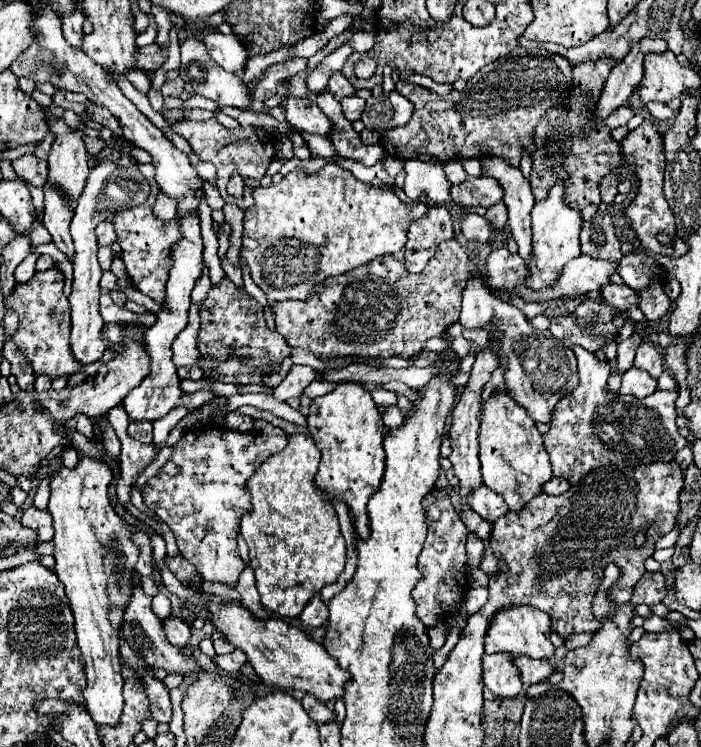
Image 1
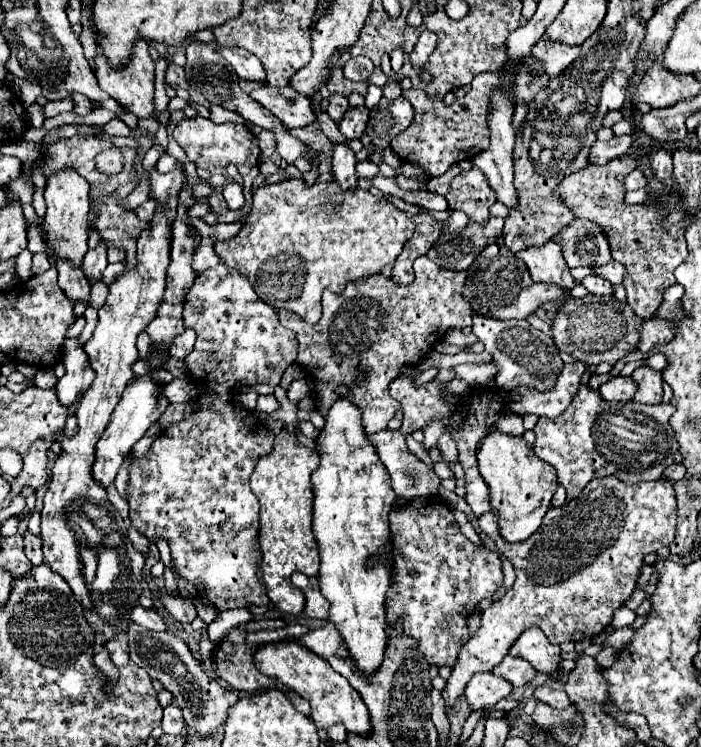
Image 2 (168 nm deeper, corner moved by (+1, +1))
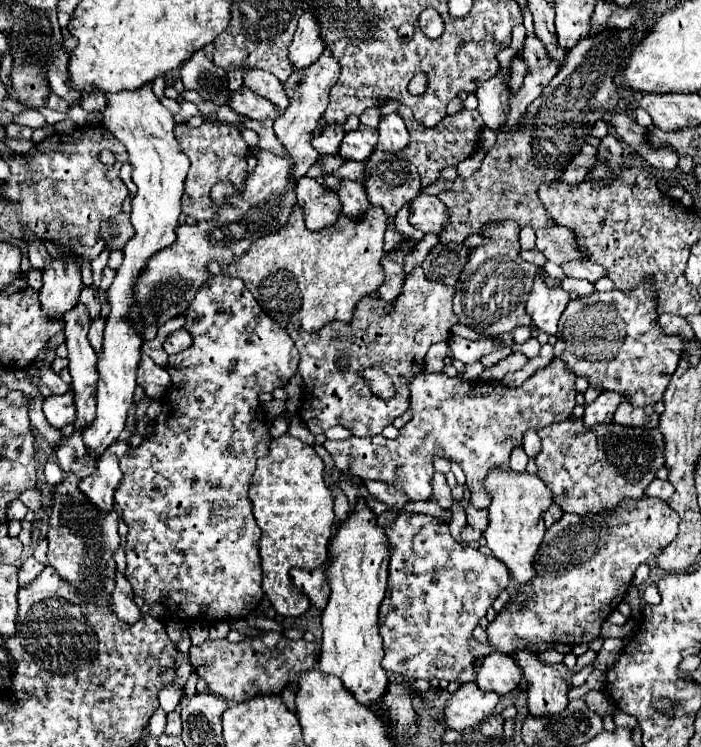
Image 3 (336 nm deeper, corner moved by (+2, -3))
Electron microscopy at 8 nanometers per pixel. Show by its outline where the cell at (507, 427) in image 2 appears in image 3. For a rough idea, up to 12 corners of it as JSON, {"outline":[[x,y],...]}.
{"outline":[[516,446],[510,456],[510,468],[516,472],[526,470],[528,462],[522,446]]}

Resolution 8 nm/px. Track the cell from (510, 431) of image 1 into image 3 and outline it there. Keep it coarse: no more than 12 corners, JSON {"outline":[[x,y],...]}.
{"outline":[[498,466],[488,548],[516,584],[534,578],[552,492],[538,474]]}

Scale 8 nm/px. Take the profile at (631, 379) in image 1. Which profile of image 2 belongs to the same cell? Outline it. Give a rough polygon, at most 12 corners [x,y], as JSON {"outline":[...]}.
{"outline":[[611,378],[599,394],[607,402],[627,402],[637,386],[631,378]]}

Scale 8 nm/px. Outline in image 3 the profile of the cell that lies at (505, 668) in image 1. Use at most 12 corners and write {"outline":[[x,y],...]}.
{"outline":[[462,684],[444,710],[454,730],[476,726],[500,696]]}

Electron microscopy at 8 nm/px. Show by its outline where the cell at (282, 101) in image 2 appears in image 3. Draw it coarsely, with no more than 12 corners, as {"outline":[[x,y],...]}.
{"outline":[[242,86],[230,94],[238,114],[266,120],[280,118],[276,104]]}

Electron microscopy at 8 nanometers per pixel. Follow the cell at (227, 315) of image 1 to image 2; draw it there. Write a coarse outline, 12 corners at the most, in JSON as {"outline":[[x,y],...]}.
{"outline":[[225,264],[195,278],[199,408],[129,468],[133,528],[219,610],[267,606],[273,434],[235,386],[277,386],[283,328]]}

